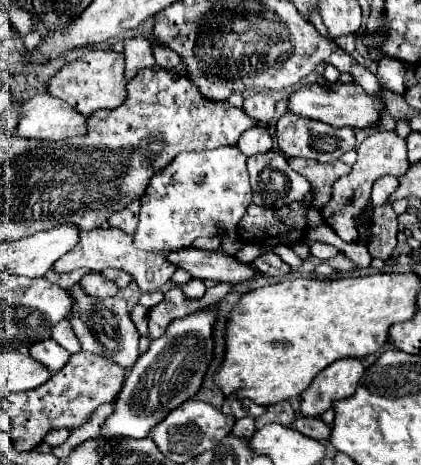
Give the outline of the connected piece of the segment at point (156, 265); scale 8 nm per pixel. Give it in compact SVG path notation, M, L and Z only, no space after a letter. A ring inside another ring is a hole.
M93 228L93 230L81 230L79 234L79 244L69 250L63 258L59 258L53 264L55 272L73 272L77 268L87 268L93 272L103 272L105 268L117 268L125 270L133 276L133 280L139 284L143 292L155 292L159 290L165 282L169 282L171 274L175 272L175 266L167 262L165 258L167 252L143 252L133 246L133 236L119 232L117 228Z

